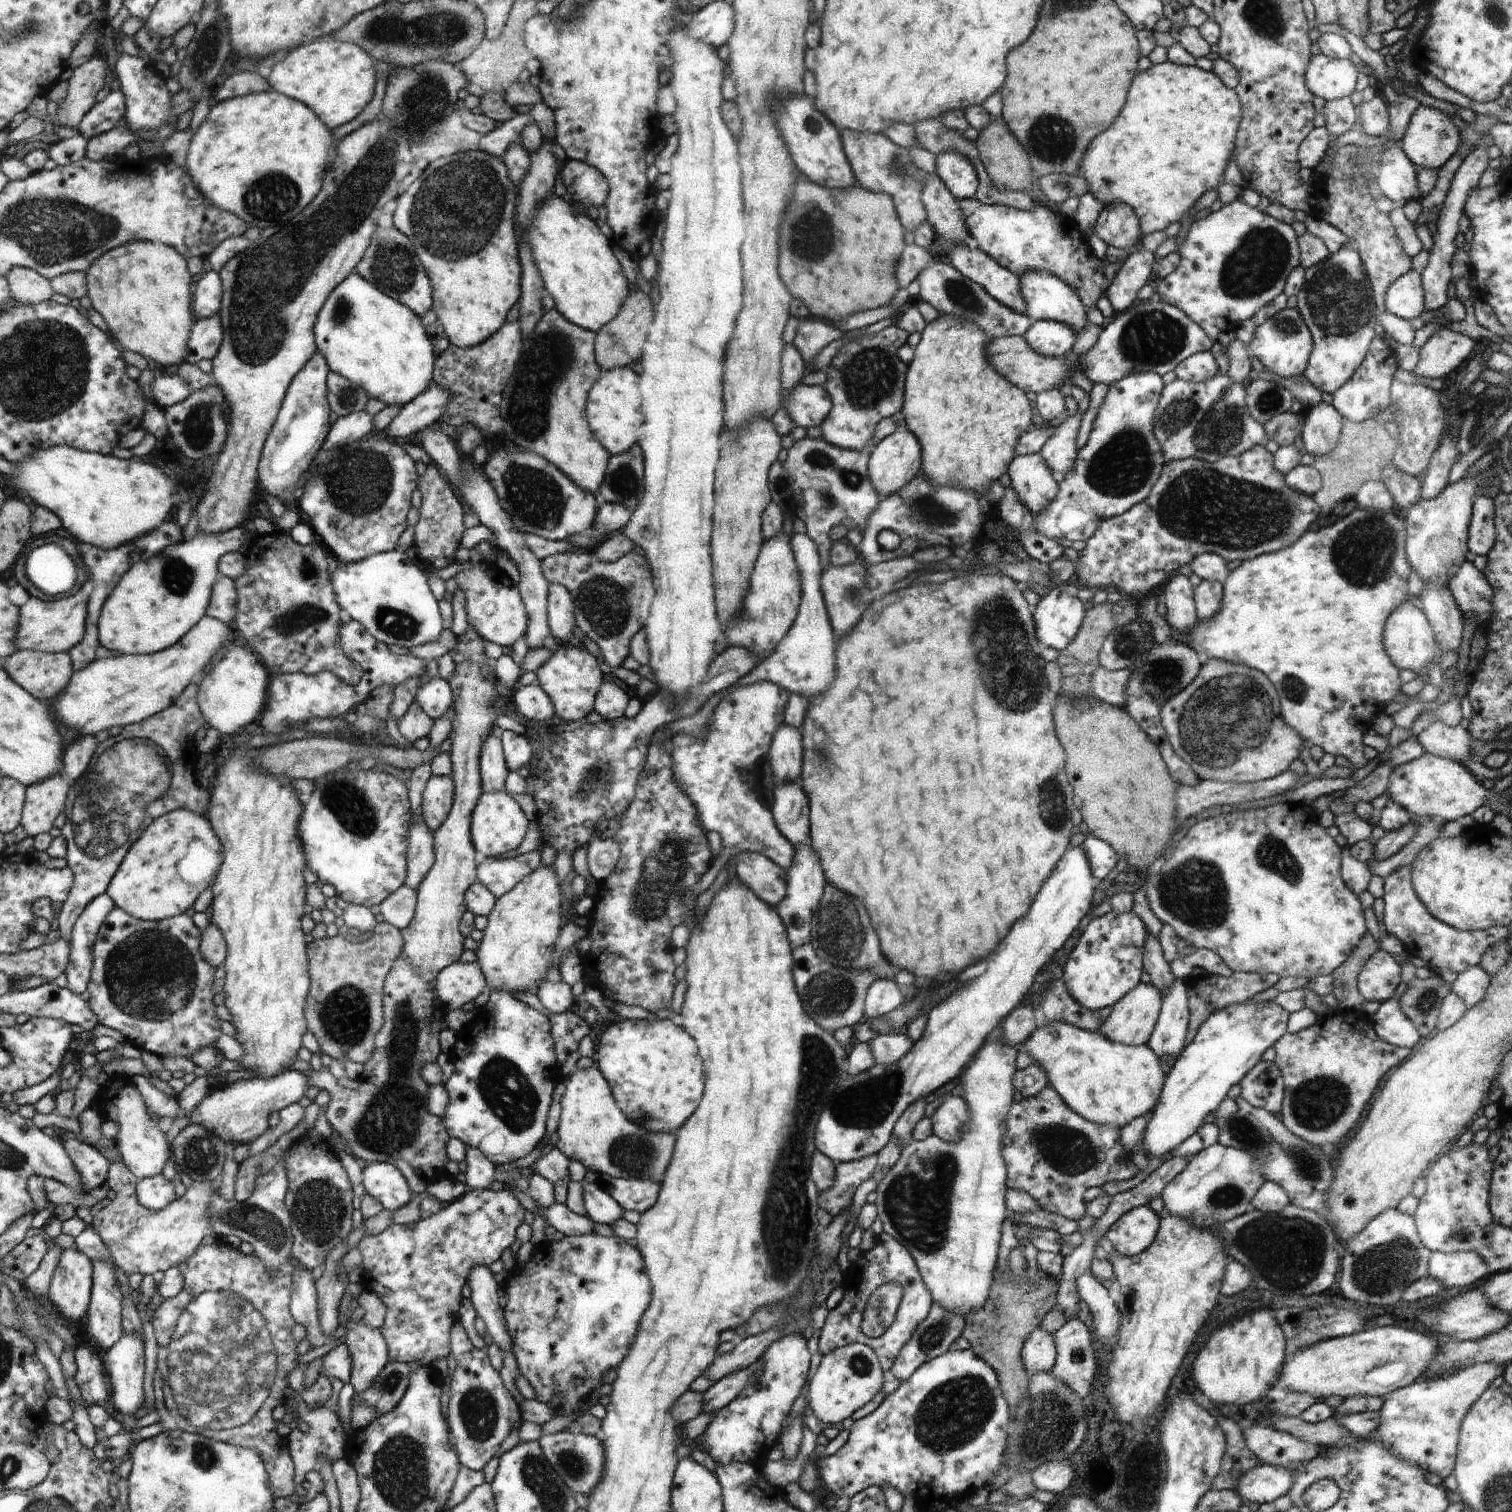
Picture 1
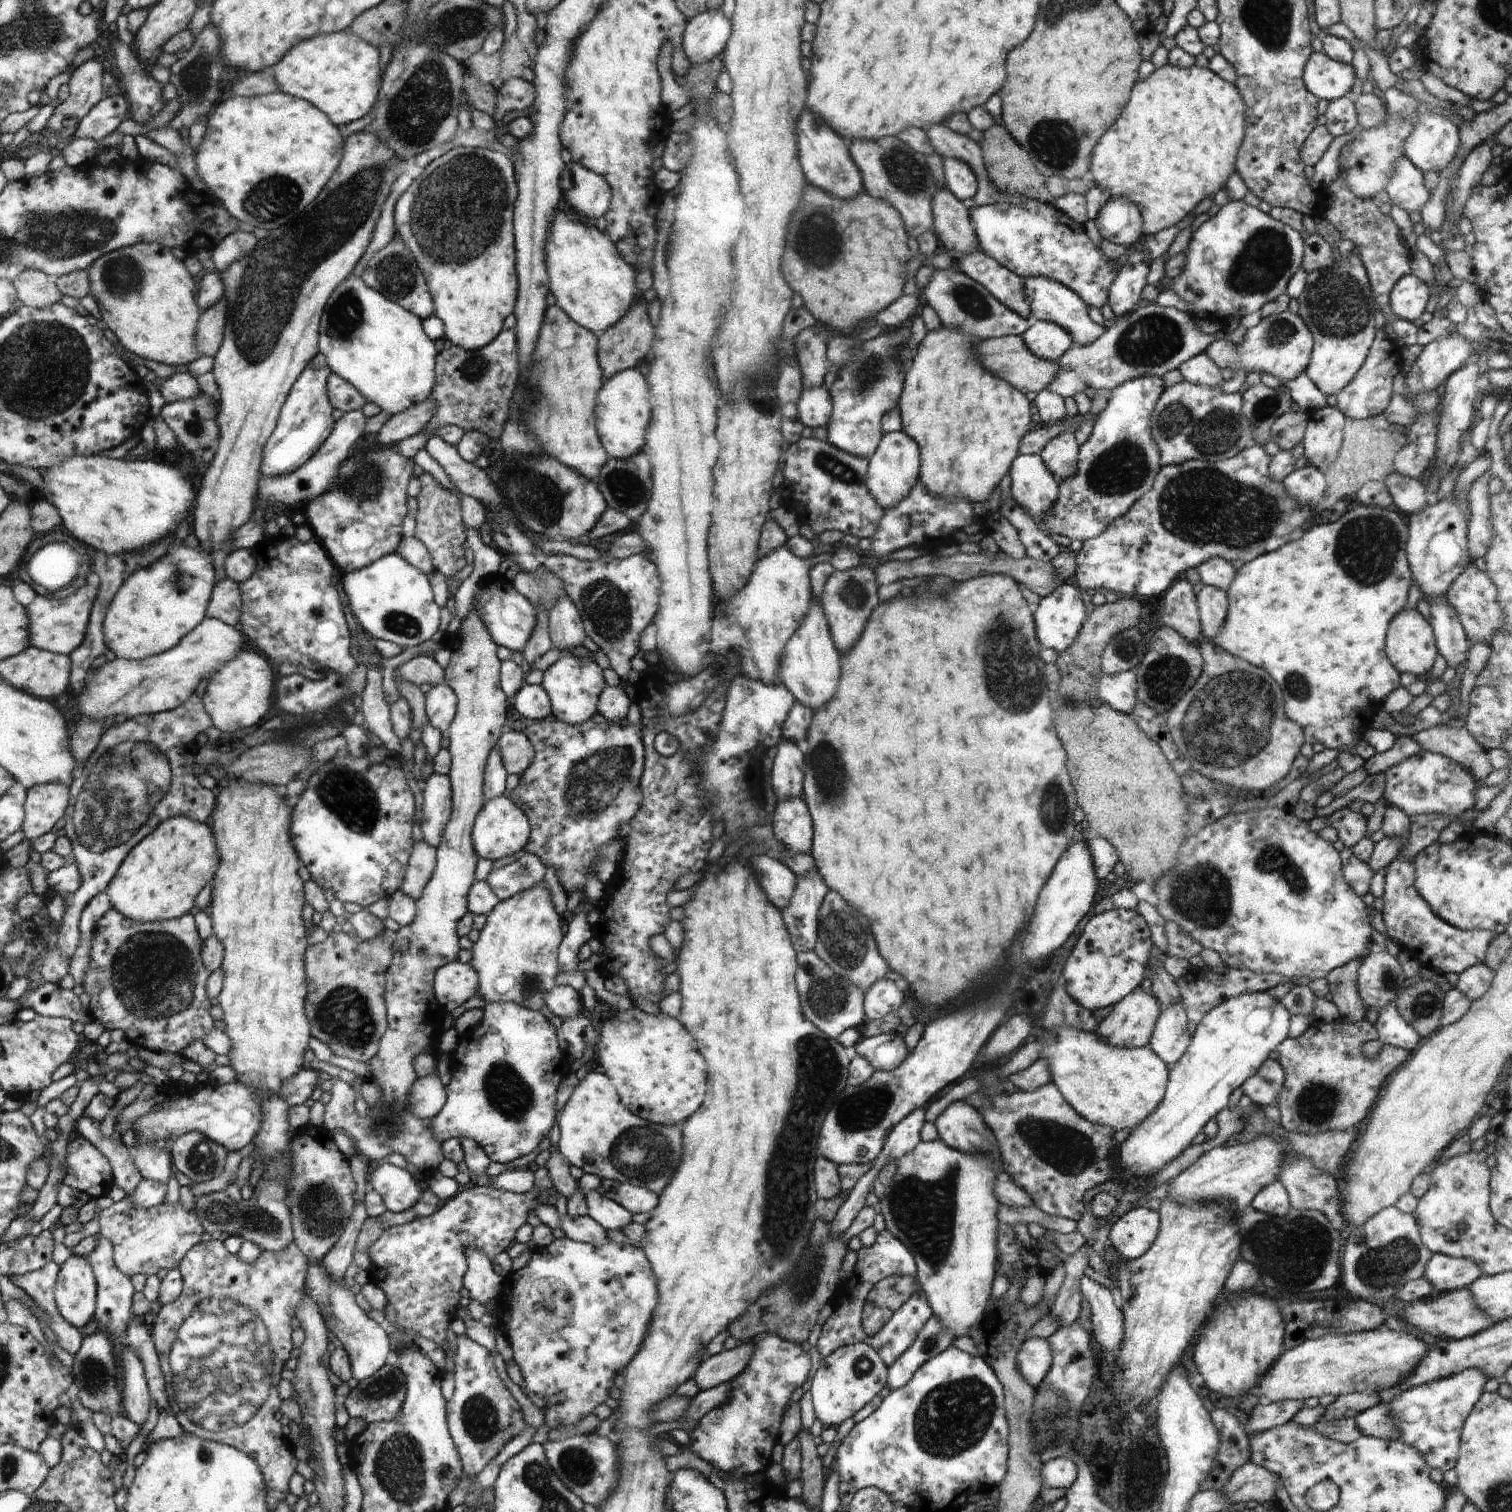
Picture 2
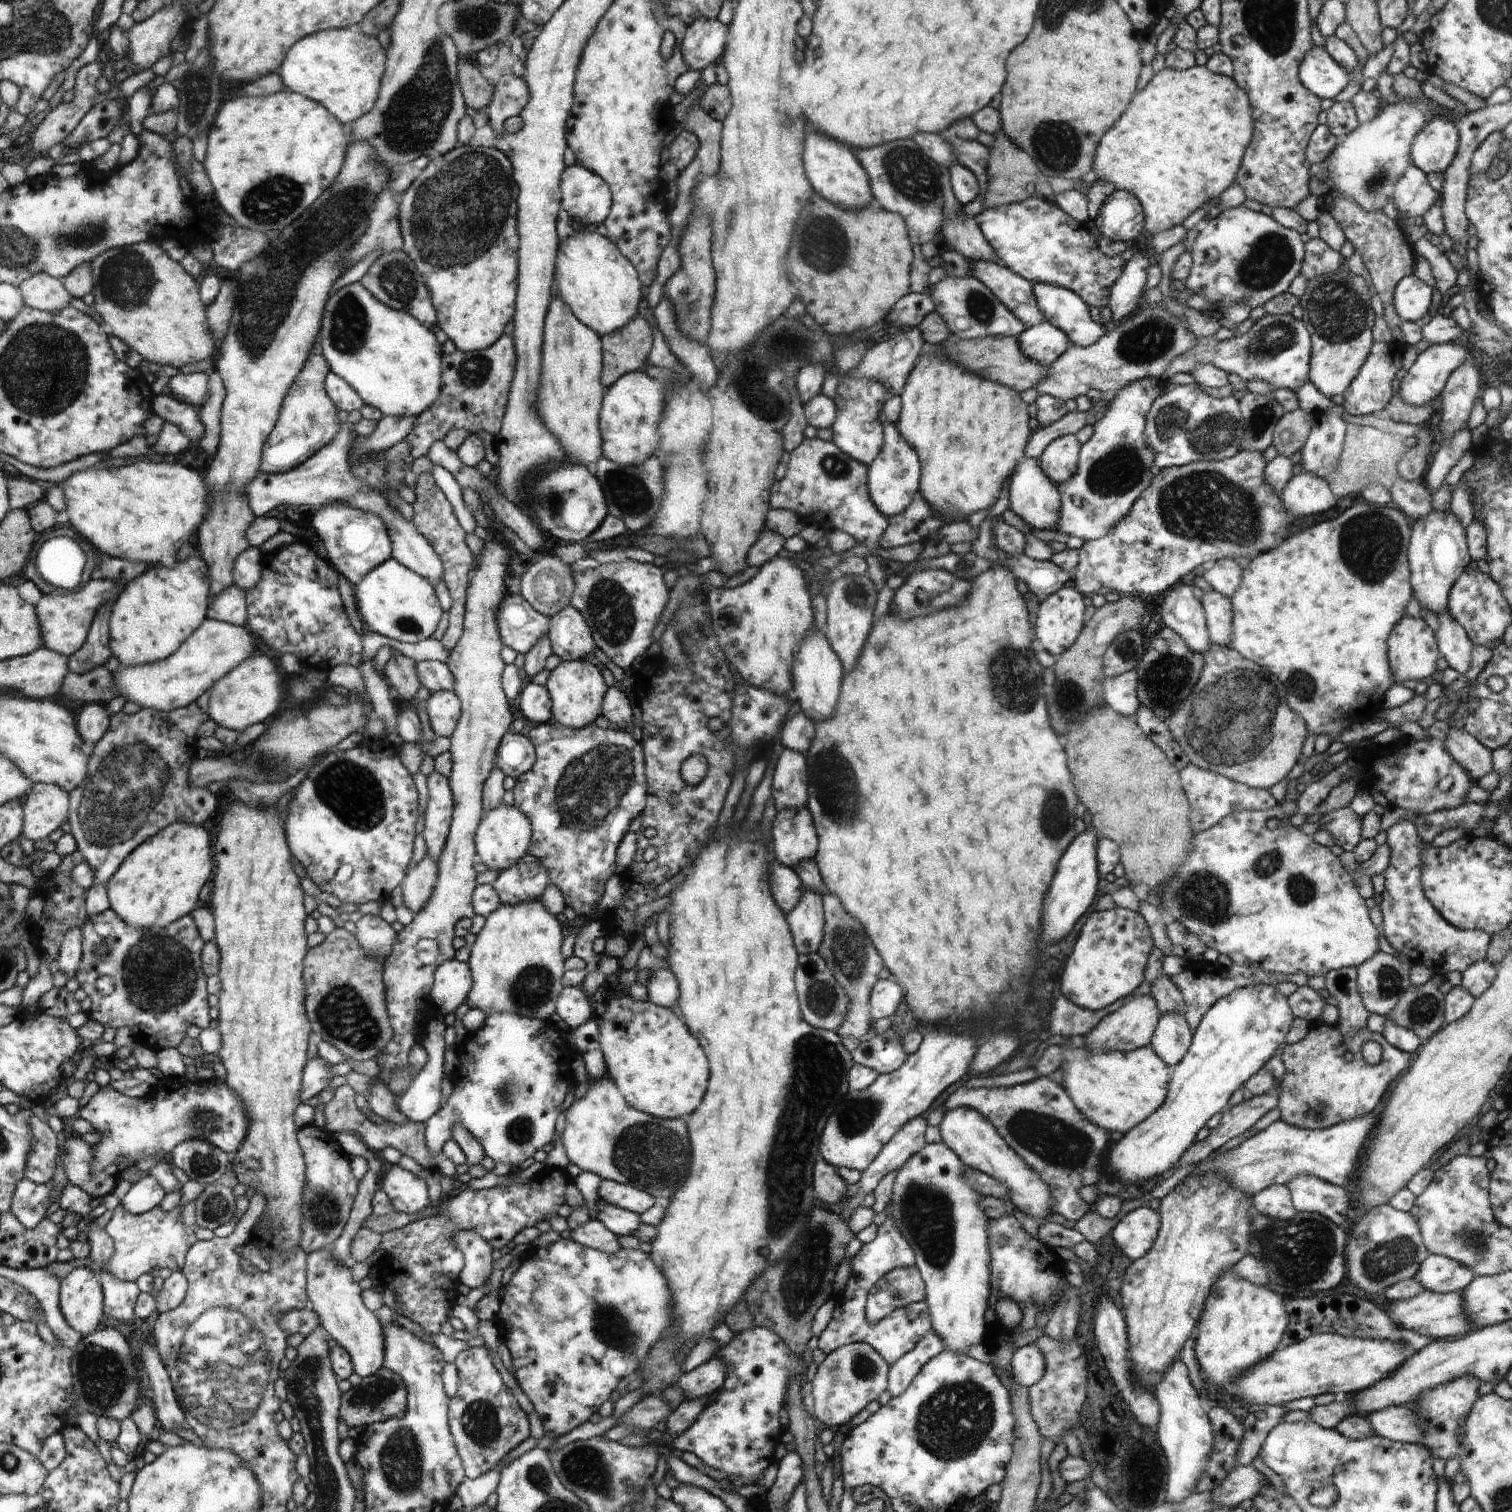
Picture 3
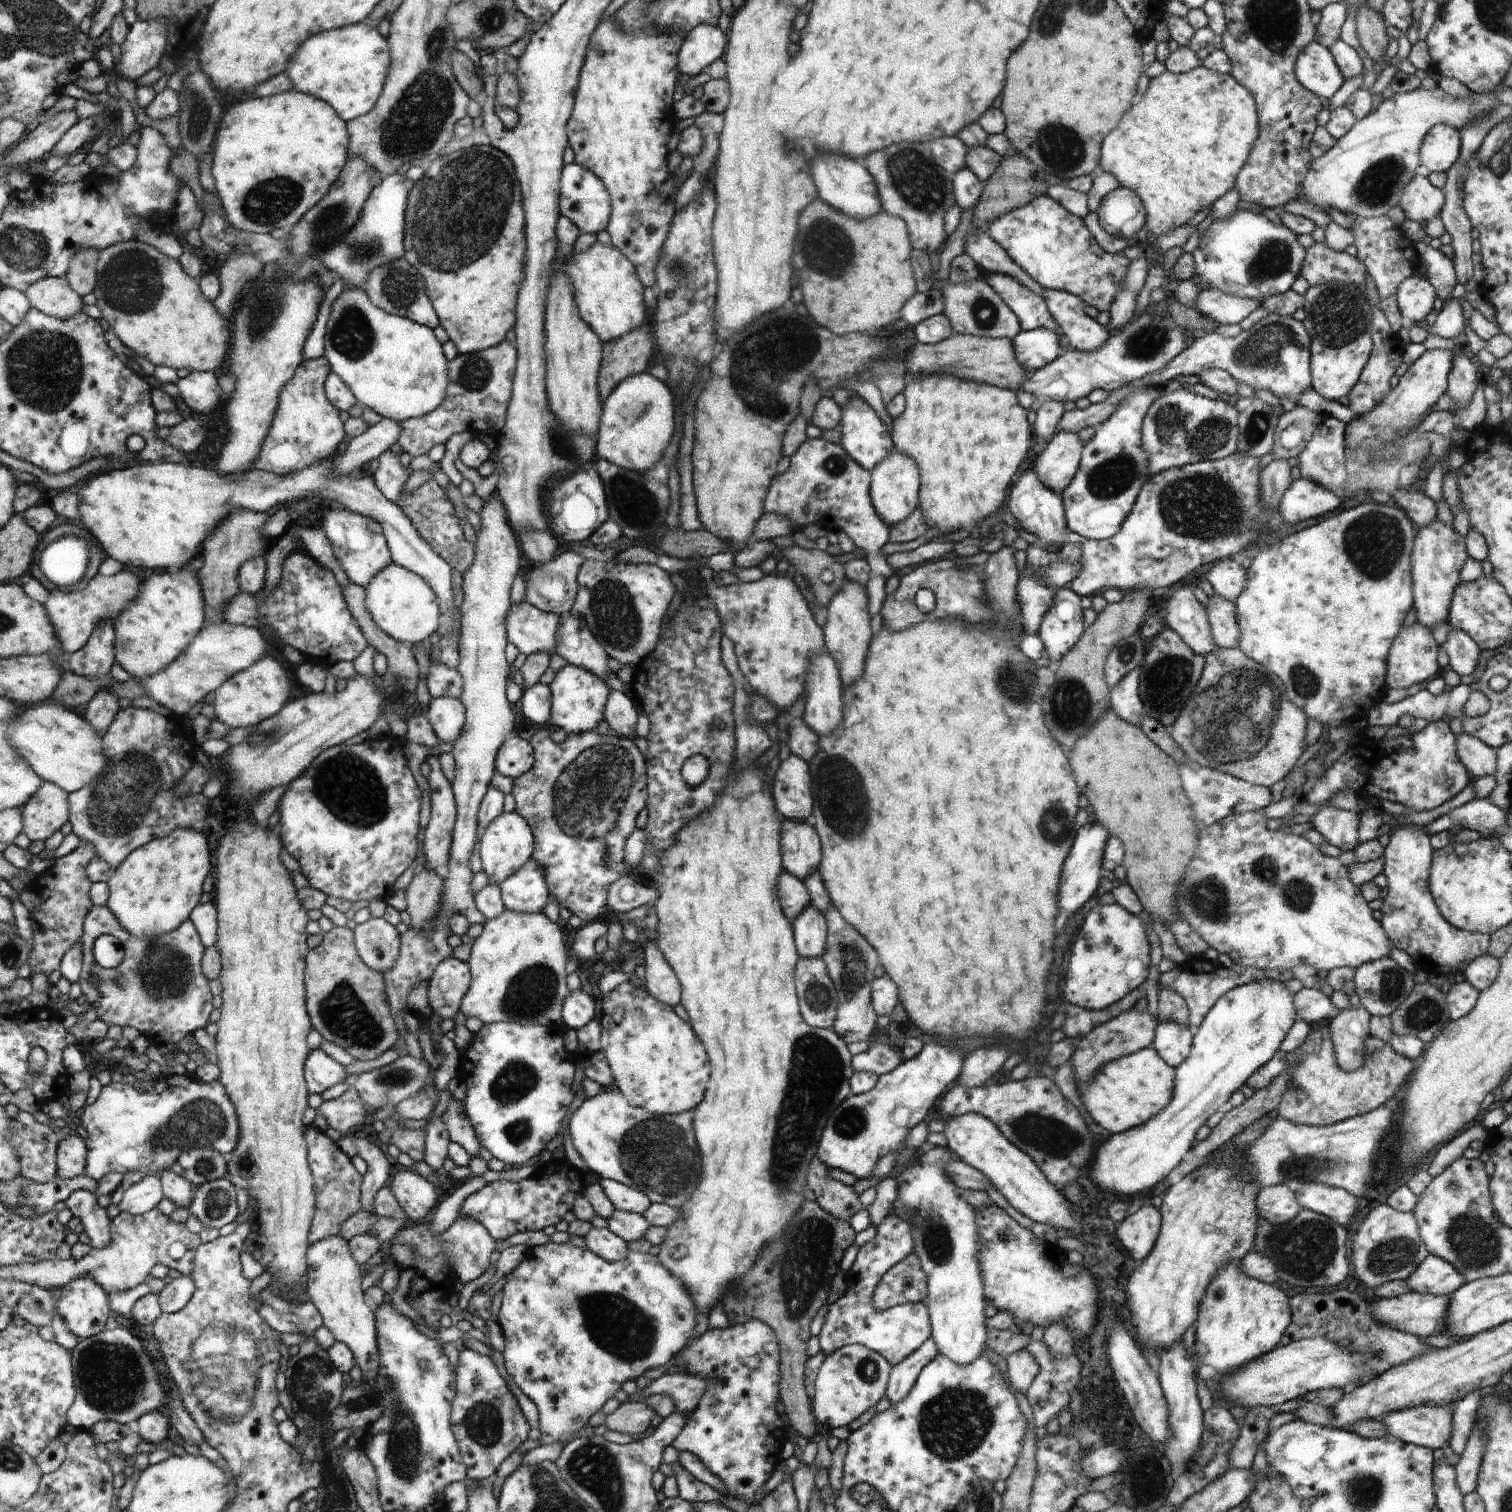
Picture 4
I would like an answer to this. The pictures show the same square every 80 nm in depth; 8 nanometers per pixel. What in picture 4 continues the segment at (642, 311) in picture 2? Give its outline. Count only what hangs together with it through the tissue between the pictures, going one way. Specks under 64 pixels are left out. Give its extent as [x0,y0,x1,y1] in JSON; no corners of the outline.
[597,325,654,406]

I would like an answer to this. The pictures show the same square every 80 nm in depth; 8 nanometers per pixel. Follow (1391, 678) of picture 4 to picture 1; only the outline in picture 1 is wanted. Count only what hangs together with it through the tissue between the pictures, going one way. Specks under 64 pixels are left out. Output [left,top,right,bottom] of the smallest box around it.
[1383,600,1438,673]

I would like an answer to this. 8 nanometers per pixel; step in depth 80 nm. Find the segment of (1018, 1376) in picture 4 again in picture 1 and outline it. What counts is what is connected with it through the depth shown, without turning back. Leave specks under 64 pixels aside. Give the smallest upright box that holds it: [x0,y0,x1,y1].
[1021,1328,1057,1377]

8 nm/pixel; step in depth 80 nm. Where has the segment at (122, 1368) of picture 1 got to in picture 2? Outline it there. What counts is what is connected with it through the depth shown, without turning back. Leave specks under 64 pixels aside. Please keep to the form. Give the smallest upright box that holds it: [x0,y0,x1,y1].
[120,1342,150,1426]

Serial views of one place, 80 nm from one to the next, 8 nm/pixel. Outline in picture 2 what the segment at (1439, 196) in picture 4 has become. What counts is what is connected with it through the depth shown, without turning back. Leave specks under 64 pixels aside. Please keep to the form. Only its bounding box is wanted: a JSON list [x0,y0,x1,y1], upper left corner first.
[1386,155,1431,212]

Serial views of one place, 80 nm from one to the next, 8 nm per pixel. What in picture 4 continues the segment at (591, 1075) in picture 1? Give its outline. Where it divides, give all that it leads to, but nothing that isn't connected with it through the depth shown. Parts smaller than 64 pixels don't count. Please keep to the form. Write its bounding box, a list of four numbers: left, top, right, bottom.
[569,1088,702,1209]

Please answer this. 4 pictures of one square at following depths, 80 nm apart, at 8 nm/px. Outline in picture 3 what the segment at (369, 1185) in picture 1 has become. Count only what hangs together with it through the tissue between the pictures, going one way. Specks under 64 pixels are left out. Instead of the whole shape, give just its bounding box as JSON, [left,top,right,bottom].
[380,1164,431,1215]

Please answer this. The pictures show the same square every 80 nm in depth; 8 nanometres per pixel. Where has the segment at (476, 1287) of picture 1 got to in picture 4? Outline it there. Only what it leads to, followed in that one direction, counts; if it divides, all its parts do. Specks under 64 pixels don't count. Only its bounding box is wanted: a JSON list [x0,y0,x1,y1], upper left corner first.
[440,1214,501,1284]

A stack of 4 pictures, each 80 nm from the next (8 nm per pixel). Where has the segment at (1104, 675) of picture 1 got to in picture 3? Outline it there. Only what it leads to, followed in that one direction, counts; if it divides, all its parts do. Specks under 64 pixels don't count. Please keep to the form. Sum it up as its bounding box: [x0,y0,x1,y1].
[1101,670,1141,718]

